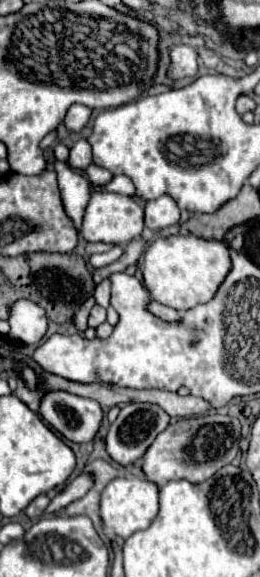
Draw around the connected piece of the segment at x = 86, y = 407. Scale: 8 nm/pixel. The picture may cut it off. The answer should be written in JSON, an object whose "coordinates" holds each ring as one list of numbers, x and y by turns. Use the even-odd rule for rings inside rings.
{"coordinates":[[67,392,45,394,39,414,61,436,79,444,91,442,103,420,103,410,99,402]]}

